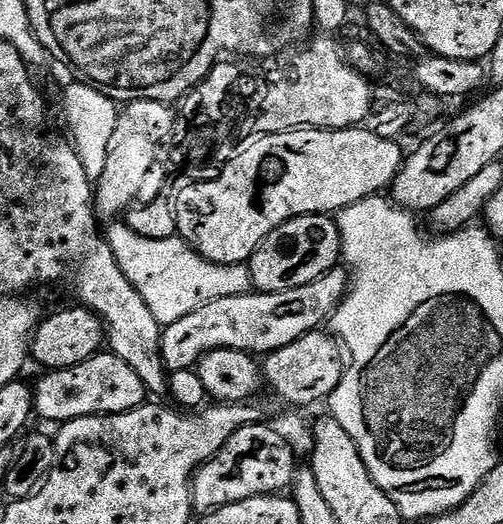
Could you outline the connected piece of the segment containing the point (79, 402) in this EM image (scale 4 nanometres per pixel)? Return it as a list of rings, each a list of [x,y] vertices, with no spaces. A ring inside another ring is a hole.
[[[97,353],[73,367],[60,371],[49,370],[34,383],[34,411],[44,419],[53,419],[63,425],[71,419],[87,415],[117,415],[145,406],[146,388],[142,377],[126,365],[117,355]],[[105,354],[105,355],[104,355]]]

